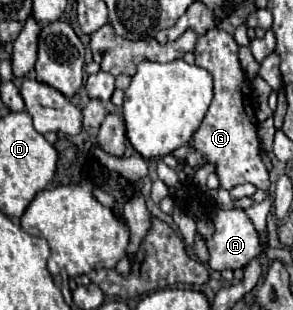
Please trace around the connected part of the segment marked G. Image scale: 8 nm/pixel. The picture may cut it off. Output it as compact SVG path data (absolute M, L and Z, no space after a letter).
M210 29L202 35L194 49L196 65L204 67L214 79L214 99L210 109L192 137L194 149L204 155L206 163L216 165L216 175L220 179L220 189L234 189L242 183L252 183L258 189L268 191L268 169L260 159L260 141L256 135L256 101L250 83L238 61L238 45L230 33L220 29Z

